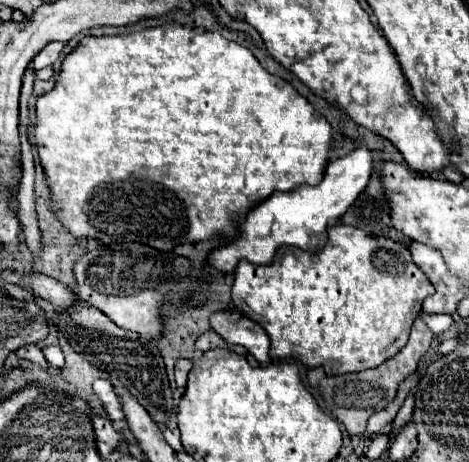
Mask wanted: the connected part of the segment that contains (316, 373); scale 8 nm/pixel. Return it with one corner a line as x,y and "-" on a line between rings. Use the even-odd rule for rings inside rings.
417,318
411,326
409,342
399,350
397,356
389,358
381,366
363,370
359,374
355,372
355,374
341,374
341,376
327,376
321,368
311,368
307,374
307,382
309,382
309,386
313,386
321,392
325,406
335,414
335,418
339,418
339,422
345,424
347,432
351,436
361,436
365,432
369,416
383,410
389,402
393,402
393,398
397,396
399,384
417,370
417,362
429,350
431,340
433,340
433,332
425,326
425,322
421,318

